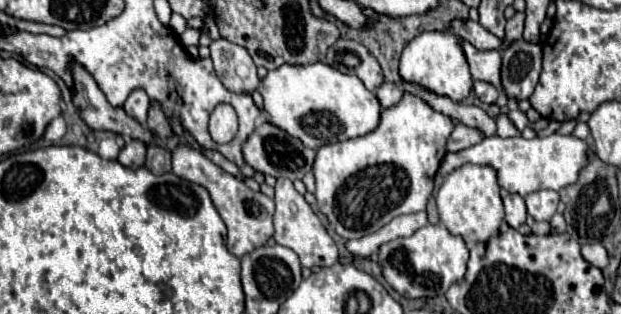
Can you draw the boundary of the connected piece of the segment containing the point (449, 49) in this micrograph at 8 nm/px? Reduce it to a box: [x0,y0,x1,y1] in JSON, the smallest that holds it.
[398,31,472,103]

